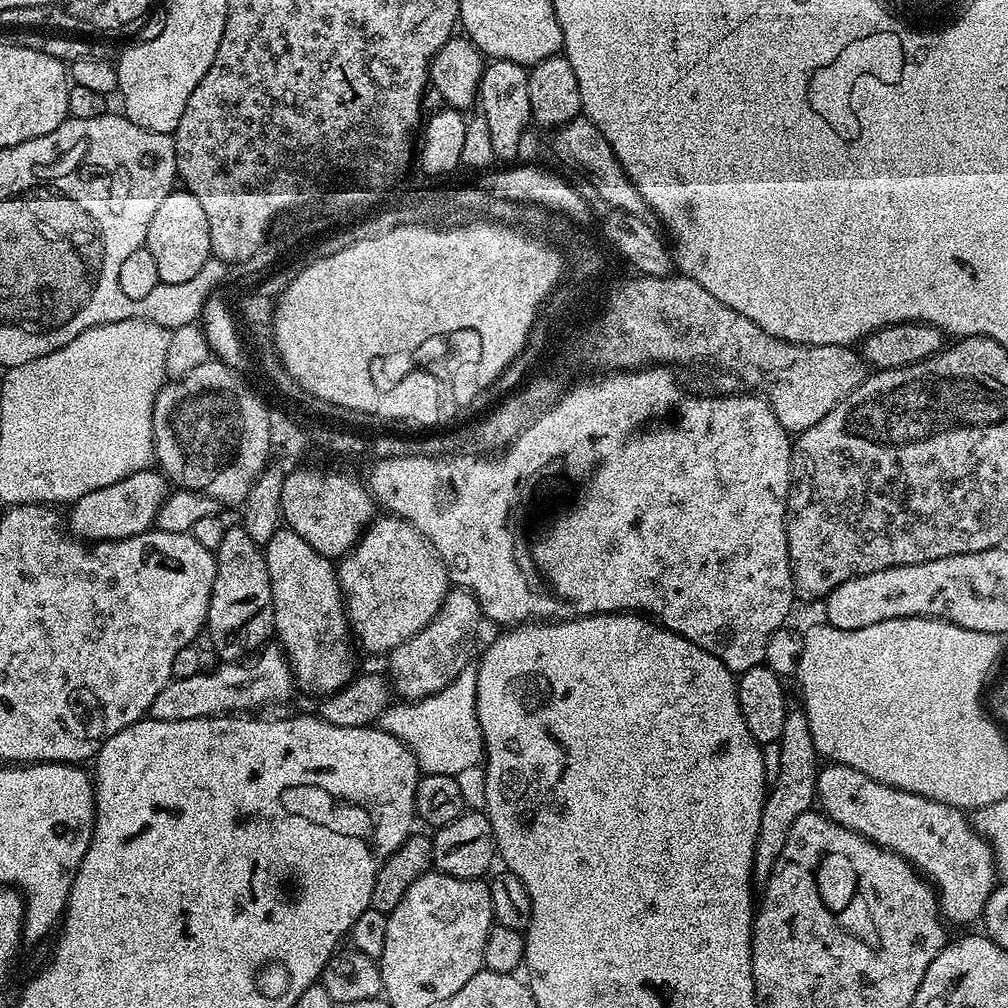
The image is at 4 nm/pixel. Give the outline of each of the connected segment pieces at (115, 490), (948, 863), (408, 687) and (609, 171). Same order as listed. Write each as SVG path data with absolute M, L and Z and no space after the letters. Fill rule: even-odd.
M151 467L130 474L110 486L102 486L73 500L66 512L66 528L71 535L88 542L121 540L149 531L168 497L170 484L159 471ZM153 471L153 472L152 472Z
M835 762L825 763L817 771L816 800L825 816L897 852L927 877L935 887L941 917L949 925L977 923L983 917L984 904L998 883L997 862L991 845L976 832L965 809L892 788Z
M453 587L445 596L440 613L421 632L393 648L388 660L387 679L390 688L401 701L421 700L442 690L453 678L469 667L468 643L476 632L476 623L481 623L480 603L471 592Z
M581 114L568 120L567 123L559 125L553 132L555 133L550 140L553 152L560 159L580 166L590 174L599 198L608 204L607 207L620 209L636 218L645 218L649 215L650 209L645 199L642 198L641 192L637 190L632 180L624 172L609 140L598 130L591 119Z

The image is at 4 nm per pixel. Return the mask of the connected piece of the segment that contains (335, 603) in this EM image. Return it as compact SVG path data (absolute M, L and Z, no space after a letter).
M287 526L276 529L268 543L263 545L264 561L270 574L272 587L272 605L274 606L274 636L285 656L288 657L288 667L292 670L292 679L308 692L327 694L344 688L357 675L356 660L352 657L350 640L350 625L346 615L344 594L340 591L337 569L329 557L318 554L314 546L310 546Z

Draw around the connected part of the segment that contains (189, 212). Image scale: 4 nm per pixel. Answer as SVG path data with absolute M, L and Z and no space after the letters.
M173 190L158 205L158 210L150 221L150 230L144 239L150 254L154 254L154 262L158 262L158 278L162 284L174 282L190 282L202 266L212 256L210 246L210 225L206 222L206 214L198 203L198 198L187 190Z

